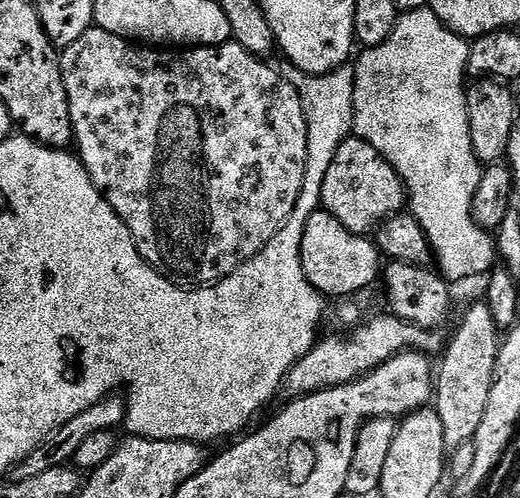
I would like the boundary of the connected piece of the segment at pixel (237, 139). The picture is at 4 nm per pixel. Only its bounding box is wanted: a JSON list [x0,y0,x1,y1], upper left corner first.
[79,28,308,284]

